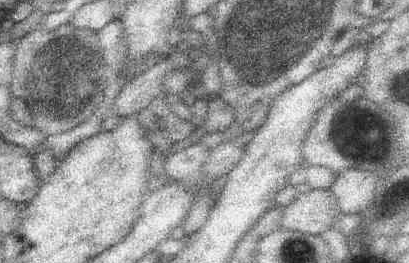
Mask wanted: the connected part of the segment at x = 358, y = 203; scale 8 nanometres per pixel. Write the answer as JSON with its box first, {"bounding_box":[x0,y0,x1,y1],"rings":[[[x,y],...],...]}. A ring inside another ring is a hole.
{"bounding_box":[329,168,378,214],"rings":[[[350,168],[337,176],[329,190],[336,196],[341,212],[359,214],[372,204],[374,194],[376,194],[376,188],[374,188],[376,184],[378,184],[376,174]]]}

